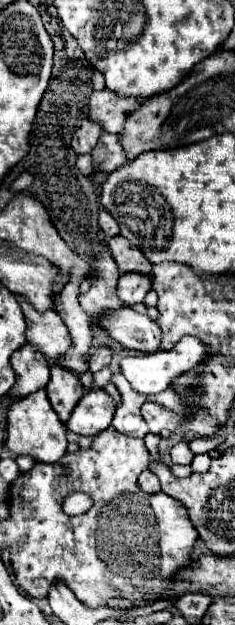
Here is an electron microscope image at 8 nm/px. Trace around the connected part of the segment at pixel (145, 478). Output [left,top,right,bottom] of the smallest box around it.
[138,468,160,494]

